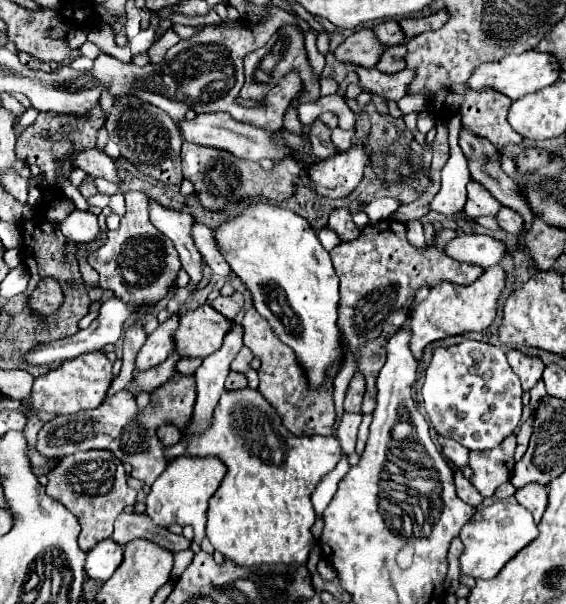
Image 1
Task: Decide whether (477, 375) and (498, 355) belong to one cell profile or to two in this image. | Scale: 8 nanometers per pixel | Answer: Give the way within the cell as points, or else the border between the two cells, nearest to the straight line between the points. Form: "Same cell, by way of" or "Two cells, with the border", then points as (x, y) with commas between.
Same cell, by way of (485, 360)

